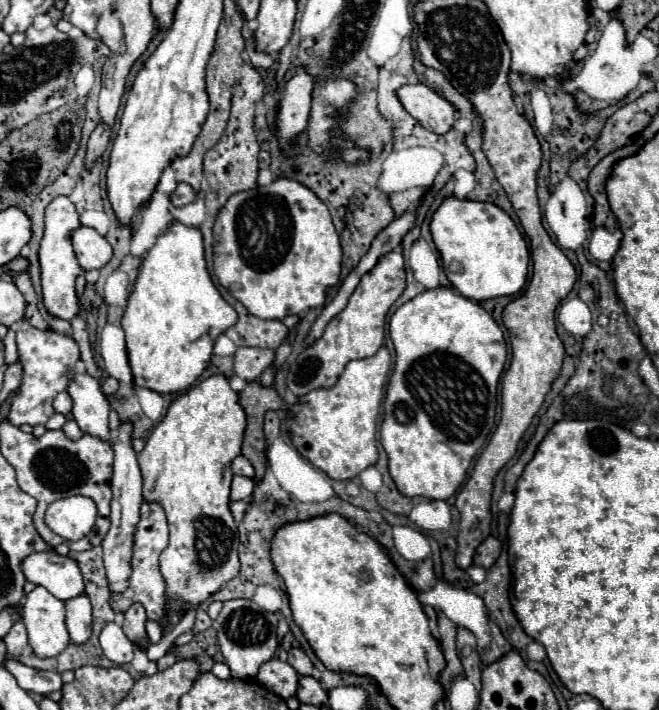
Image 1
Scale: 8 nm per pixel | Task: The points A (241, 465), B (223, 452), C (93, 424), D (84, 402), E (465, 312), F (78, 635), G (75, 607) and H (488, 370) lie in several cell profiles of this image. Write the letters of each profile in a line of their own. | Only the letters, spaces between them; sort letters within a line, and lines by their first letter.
A
B
C D
E H
F G

